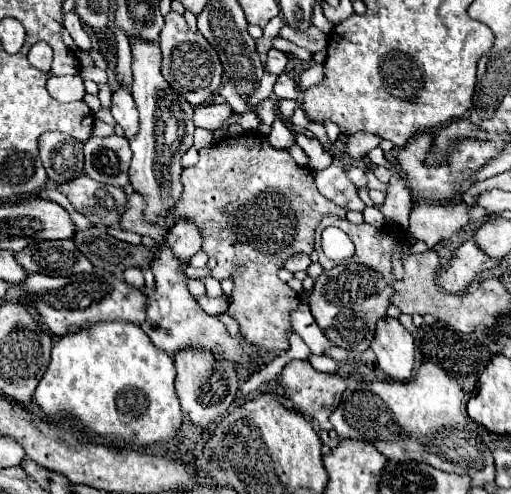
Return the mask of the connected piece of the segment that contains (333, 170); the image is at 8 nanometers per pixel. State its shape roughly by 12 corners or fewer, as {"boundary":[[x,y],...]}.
{"boundary":[[334,153],[314,173],[326,199],[346,211],[364,211],[358,187],[348,179],[346,159]]}

